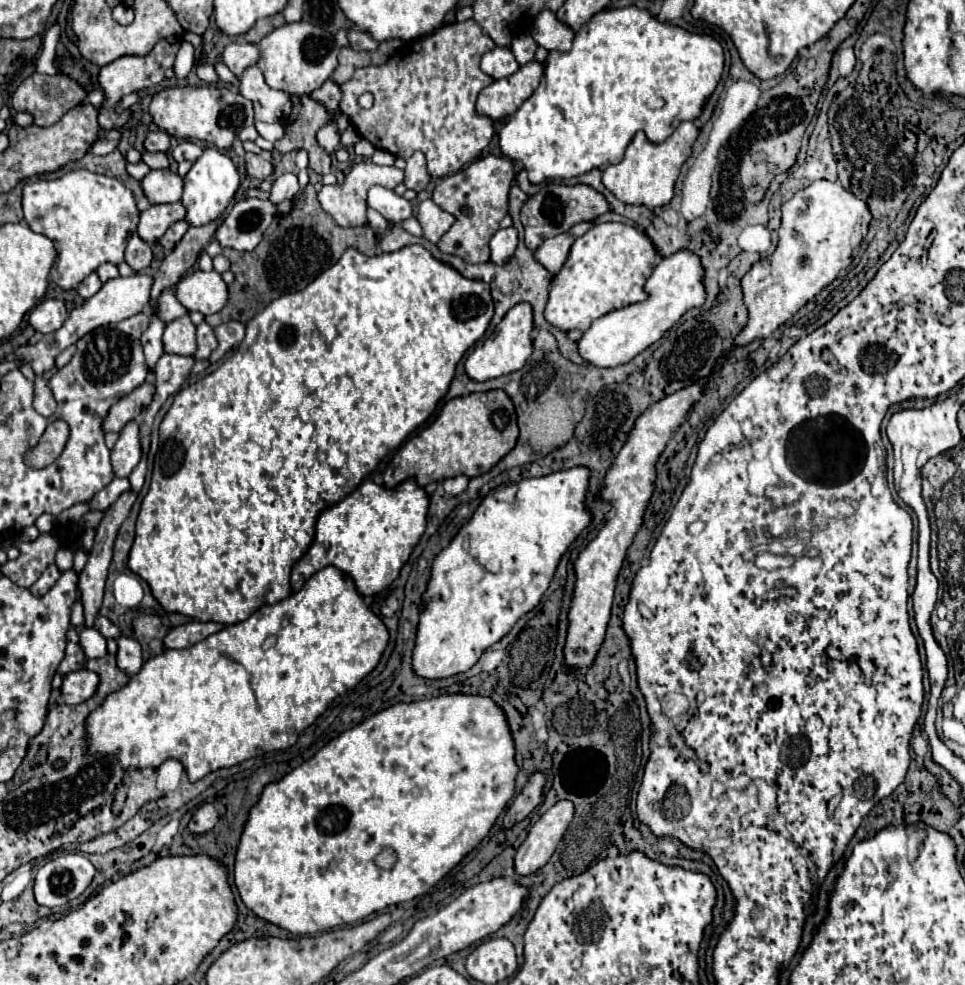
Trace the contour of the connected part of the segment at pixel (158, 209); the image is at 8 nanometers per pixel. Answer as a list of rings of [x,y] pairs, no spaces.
[[[182,201],[164,203],[164,205],[152,205],[144,213],[140,213],[138,235],[146,243],[154,243],[154,241],[158,241],[166,233],[166,229],[172,223],[182,221],[184,217],[186,217],[186,207],[182,205]]]

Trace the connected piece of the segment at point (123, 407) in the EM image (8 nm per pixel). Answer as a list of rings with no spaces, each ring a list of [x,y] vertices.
[[[142,383],[138,389],[134,389],[132,393],[124,395],[122,399],[118,399],[118,401],[110,407],[108,415],[104,417],[104,421],[102,421],[102,431],[104,431],[104,433],[108,433],[108,431],[114,431],[114,433],[122,431],[122,427],[124,427],[130,419],[134,419],[142,409],[146,409],[146,407],[150,405],[152,395],[154,395],[154,385],[152,385],[152,383]]]

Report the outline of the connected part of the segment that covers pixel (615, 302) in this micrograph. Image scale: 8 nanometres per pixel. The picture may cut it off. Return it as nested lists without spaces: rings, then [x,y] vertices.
[[[596,223],[588,233],[578,237],[568,253],[566,263],[552,279],[552,289],[544,317],[560,331],[586,331],[594,319],[644,301],[644,283],[652,275],[656,249],[652,241],[636,227],[626,223]]]

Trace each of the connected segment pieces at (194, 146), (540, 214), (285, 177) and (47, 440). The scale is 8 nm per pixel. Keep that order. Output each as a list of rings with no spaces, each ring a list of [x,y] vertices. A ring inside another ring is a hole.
[[[182,141],[174,151],[172,151],[172,157],[180,163],[184,159],[188,161],[196,161],[200,155],[202,155],[204,147],[200,143],[194,143],[194,141]]]
[[[546,183],[542,189],[526,201],[522,207],[522,225],[524,225],[524,241],[530,251],[534,251],[544,239],[560,235],[574,227],[580,221],[594,221],[596,217],[608,211],[608,201],[602,193],[592,189],[590,185],[562,185],[562,183]]]
[[[282,173],[274,179],[272,183],[272,189],[270,189],[270,201],[274,205],[278,205],[280,201],[284,199],[292,199],[300,189],[300,183],[298,183],[298,175],[296,173]]]
[[[62,419],[52,421],[46,433],[42,435],[40,443],[32,451],[28,451],[26,463],[32,467],[44,467],[44,465],[54,463],[60,457],[68,437],[70,437],[70,427],[66,425],[66,421]]]

